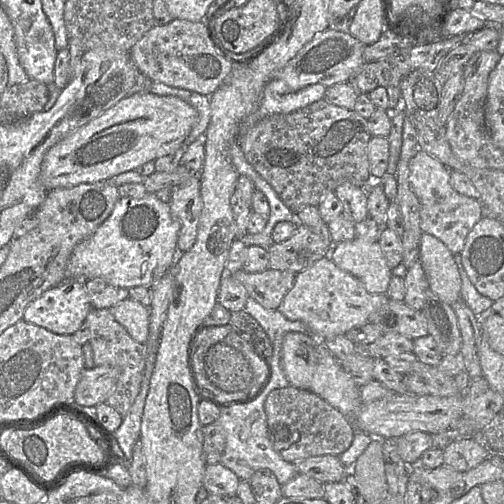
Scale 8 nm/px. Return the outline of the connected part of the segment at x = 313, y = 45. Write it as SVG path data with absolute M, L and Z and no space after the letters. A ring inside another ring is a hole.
M328 28L317 33L288 64L279 71L276 79L285 82L290 92L298 91L306 86L322 84L330 87L337 83L349 82L352 76L365 63L363 52L365 45L349 33Z

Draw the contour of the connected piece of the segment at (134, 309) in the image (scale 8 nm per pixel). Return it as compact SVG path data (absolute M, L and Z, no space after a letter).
M128 297L110 310L135 341L141 344L147 342L150 324L148 307Z

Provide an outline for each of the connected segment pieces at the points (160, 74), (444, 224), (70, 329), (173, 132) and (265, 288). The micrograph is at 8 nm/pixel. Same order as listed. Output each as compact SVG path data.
M174 19L166 25L155 26L133 45L129 53L138 70L153 82L198 92L209 97L226 81L234 68L234 65L210 40L206 23L203 21Z
M454 191L451 195L433 204L422 204L420 209L420 228L441 240L452 254L461 253L468 233L483 217L481 206L477 199Z
M68 279L46 290L25 309L23 320L55 334L73 335L92 309L82 279Z
M151 92L128 95L103 114L80 127L54 145L45 155L40 181L47 190L72 187L79 184L106 181L119 174L136 170L139 166L185 149L187 138L199 119L197 110L175 96L159 96Z
M269 268L258 273L242 269L233 273L232 277L264 308L277 310L285 295L293 287L296 275L291 271Z

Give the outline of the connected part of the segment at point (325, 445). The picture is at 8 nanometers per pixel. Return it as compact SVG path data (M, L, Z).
M289 385L271 391L264 403L266 427L275 451L286 461L320 456L338 456L348 450L356 433L351 421L315 393Z

